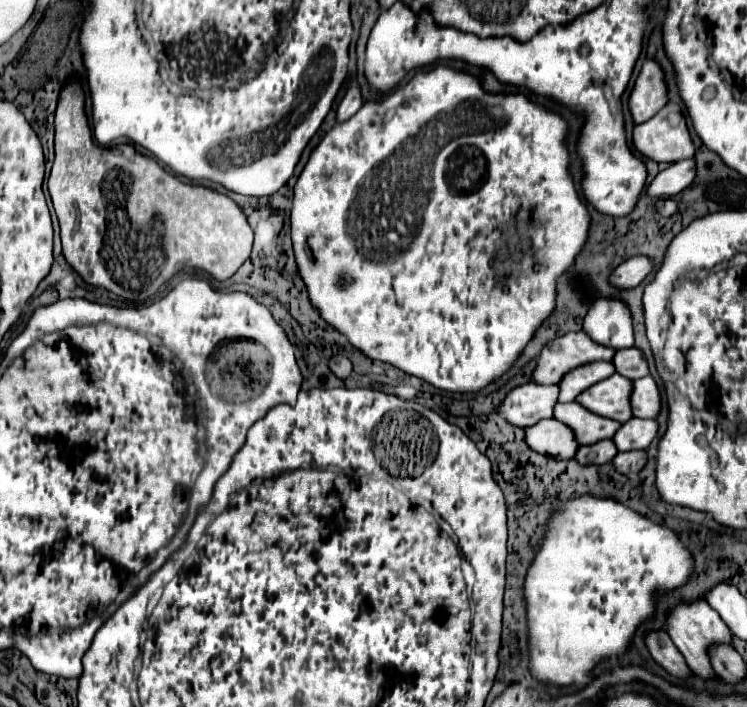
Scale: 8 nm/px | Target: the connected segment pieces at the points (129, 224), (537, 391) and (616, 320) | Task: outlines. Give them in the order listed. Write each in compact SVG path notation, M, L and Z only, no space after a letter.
M71 82L59 98L59 106L55 112L55 162L51 168L51 176L49 176L49 194L51 194L51 202L53 208L57 212L59 218L59 226L61 226L61 244L63 244L63 256L69 262L69 266L91 286L97 288L105 288L109 292L113 292L115 296L123 298L123 300L131 300L131 302L145 302L147 298L151 298L161 286L163 282L167 282L171 276L175 276L181 268L191 266L191 268L199 268L205 270L209 276L213 276L219 282L225 282L227 278L231 278L241 266L243 262L249 258L251 254L251 244L253 244L253 230L247 224L245 214L241 212L241 208L227 196L203 188L203 186L191 186L191 184L183 184L177 176L167 174L153 158L139 154L131 144L117 144L117 154L113 148L105 148L95 144L95 140L91 138L91 130L89 130L89 122L85 116L85 108L83 108L83 98L81 98L81 86L77 82Z
M527 382L523 386L513 388L501 404L501 416L519 426L527 428L537 424L543 418L553 418L553 408L557 404L559 386L543 386L537 382Z
M597 298L585 316L583 330L595 342L615 350L633 346L633 316L619 298Z

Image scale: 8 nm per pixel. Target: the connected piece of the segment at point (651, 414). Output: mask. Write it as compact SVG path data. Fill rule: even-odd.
M651 376L633 382L631 408L637 418L657 418L661 412L661 392Z

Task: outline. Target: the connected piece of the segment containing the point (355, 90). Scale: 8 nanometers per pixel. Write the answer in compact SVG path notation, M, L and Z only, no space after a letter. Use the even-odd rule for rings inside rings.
M355 84L347 90L345 98L341 100L339 104L339 110L337 110L337 122L345 122L349 120L359 108L363 106L363 98L361 98L361 88Z

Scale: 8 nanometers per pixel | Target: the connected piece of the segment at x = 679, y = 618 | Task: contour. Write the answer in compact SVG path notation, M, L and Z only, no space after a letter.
M703 600L693 602L693 604L679 604L671 610L669 618L667 618L667 632L673 640L673 644L679 648L679 652L685 656L689 668L703 680L715 680L717 674L711 666L711 658L709 658L709 646L713 644L729 644L731 646L731 630L727 628L727 624L721 622L719 614Z

